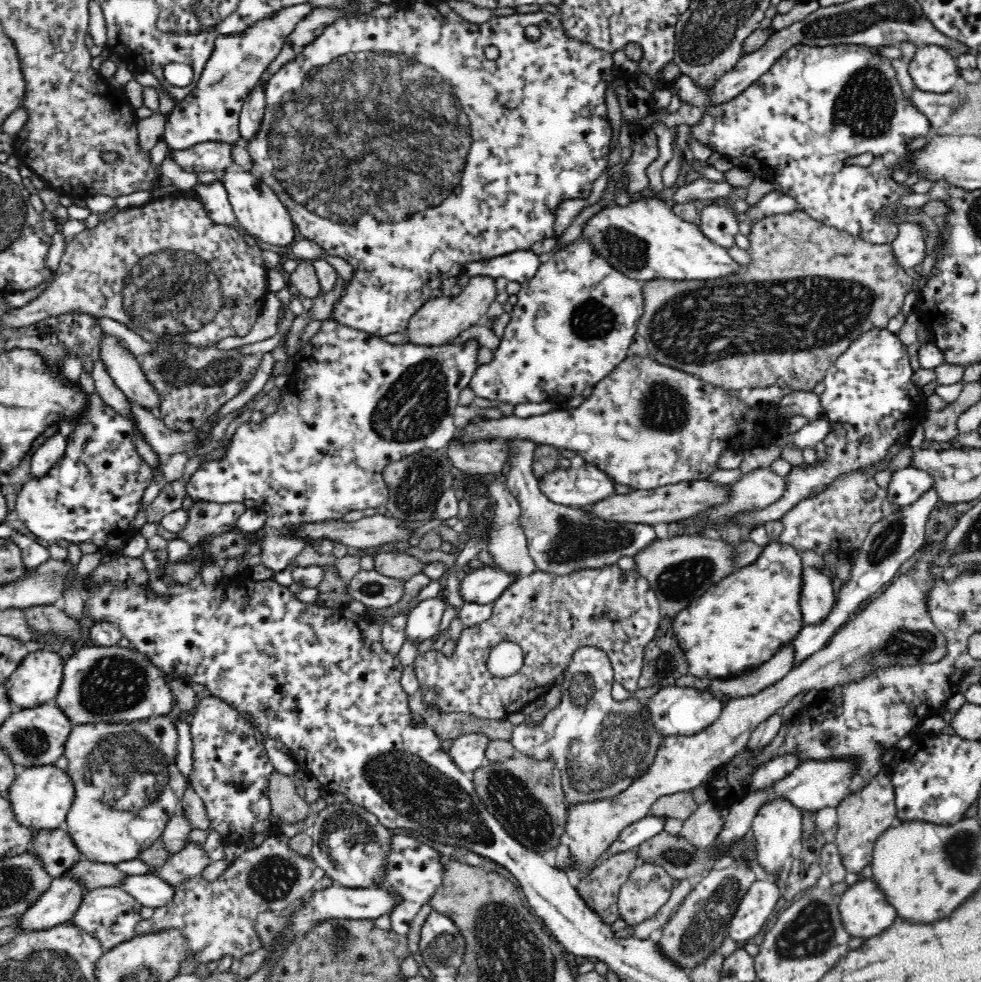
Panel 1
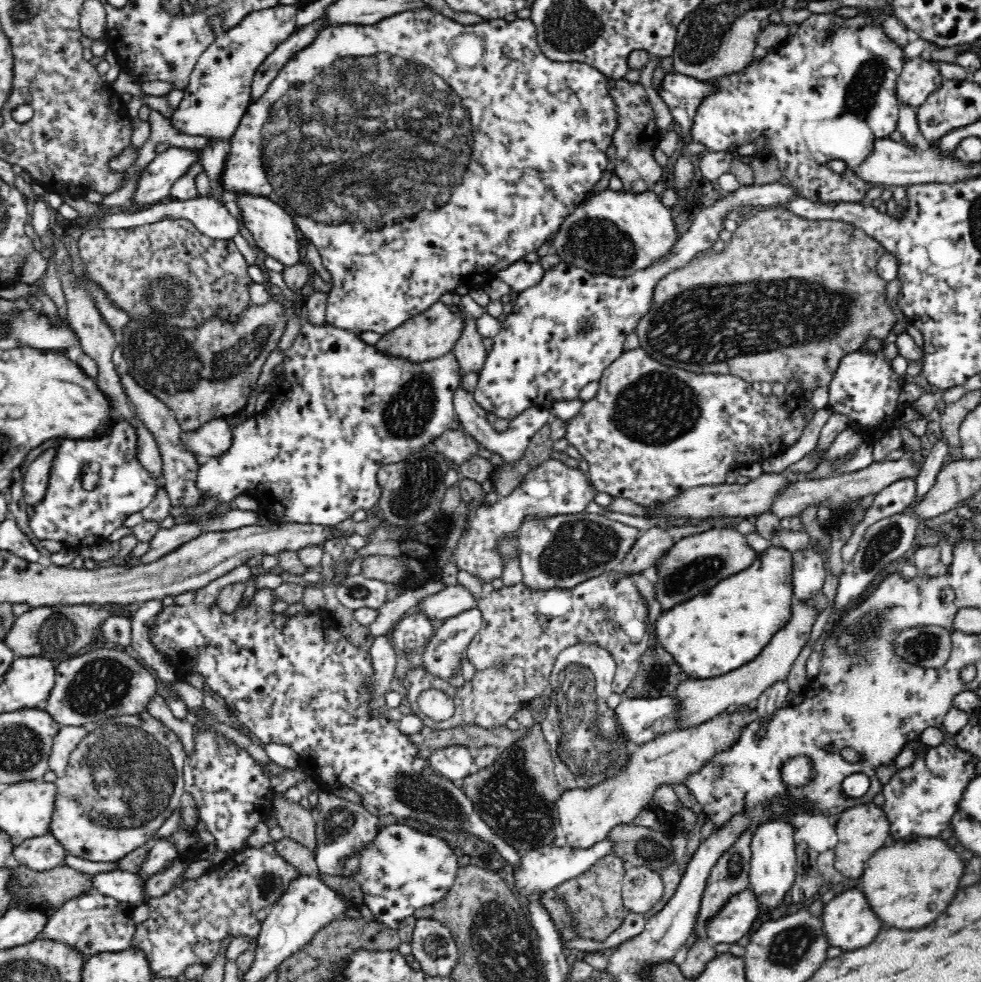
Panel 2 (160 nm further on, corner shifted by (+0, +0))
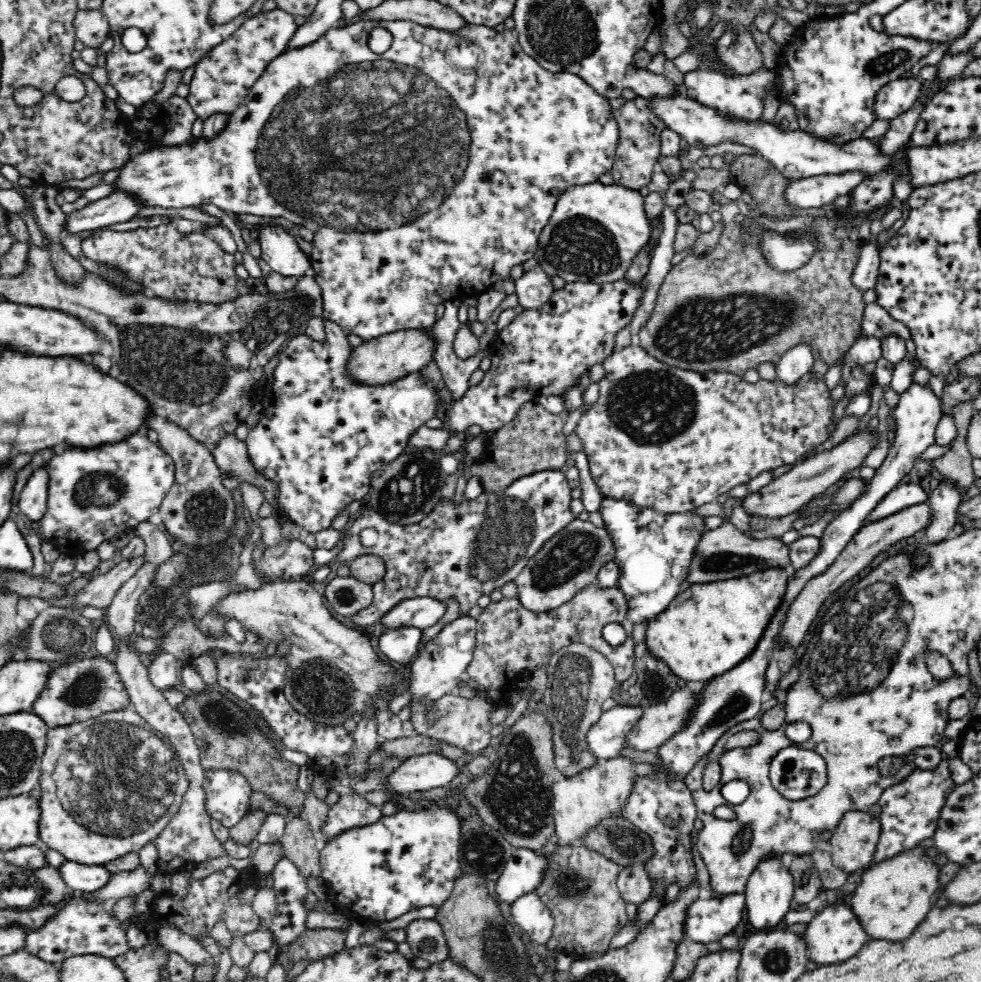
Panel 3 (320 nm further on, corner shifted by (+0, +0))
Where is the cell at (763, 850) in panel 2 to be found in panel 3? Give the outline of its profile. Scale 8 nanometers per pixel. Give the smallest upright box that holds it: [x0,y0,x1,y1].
[745,857,794,932]

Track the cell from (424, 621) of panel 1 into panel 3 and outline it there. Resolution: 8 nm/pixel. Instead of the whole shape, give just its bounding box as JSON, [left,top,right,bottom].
[378,628,422,667]

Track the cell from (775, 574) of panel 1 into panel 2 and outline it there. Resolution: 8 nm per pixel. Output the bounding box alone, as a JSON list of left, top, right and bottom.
[654,546,792,678]

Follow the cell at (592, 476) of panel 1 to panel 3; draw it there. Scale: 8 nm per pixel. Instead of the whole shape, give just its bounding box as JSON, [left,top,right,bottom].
[329,469,574,627]

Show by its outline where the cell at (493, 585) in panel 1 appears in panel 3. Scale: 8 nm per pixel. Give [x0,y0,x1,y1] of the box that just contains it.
[376,597,446,629]

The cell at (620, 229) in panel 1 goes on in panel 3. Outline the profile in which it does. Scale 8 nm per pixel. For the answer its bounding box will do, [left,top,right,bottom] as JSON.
[533,184,652,283]

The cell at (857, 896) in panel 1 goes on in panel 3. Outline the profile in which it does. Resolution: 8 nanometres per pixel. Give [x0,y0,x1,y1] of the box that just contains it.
[804,900,869,966]

